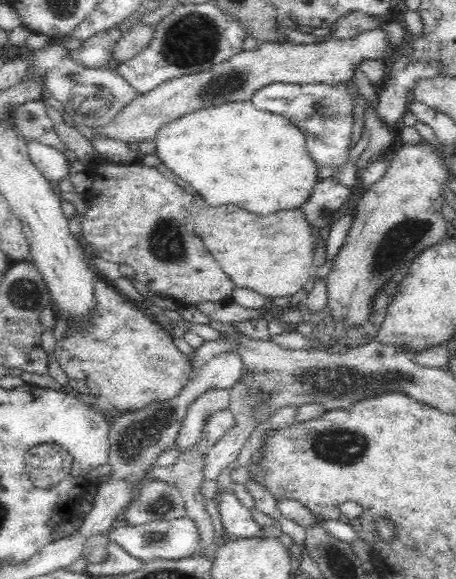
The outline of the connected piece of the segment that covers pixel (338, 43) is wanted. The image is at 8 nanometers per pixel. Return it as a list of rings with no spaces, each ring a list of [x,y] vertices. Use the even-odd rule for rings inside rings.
[[[379,28],[363,31],[363,33],[359,33],[359,35],[351,37],[351,39],[330,37],[329,40],[324,40],[323,35],[321,35],[314,37],[310,43],[293,43],[288,40],[261,42],[252,50],[243,49],[238,54],[232,55],[227,61],[218,63],[216,68],[171,79],[170,81],[161,83],[148,93],[139,94],[111,123],[107,123],[105,126],[97,126],[96,128],[101,135],[121,140],[126,144],[138,143],[143,141],[143,139],[155,142],[159,127],[163,127],[164,124],[205,107],[218,107],[223,103],[252,100],[252,95],[259,91],[259,89],[266,87],[269,83],[353,84],[353,67],[360,65],[360,61],[363,61],[363,59],[381,60],[381,57],[389,49],[390,45],[387,42],[384,30]]]

